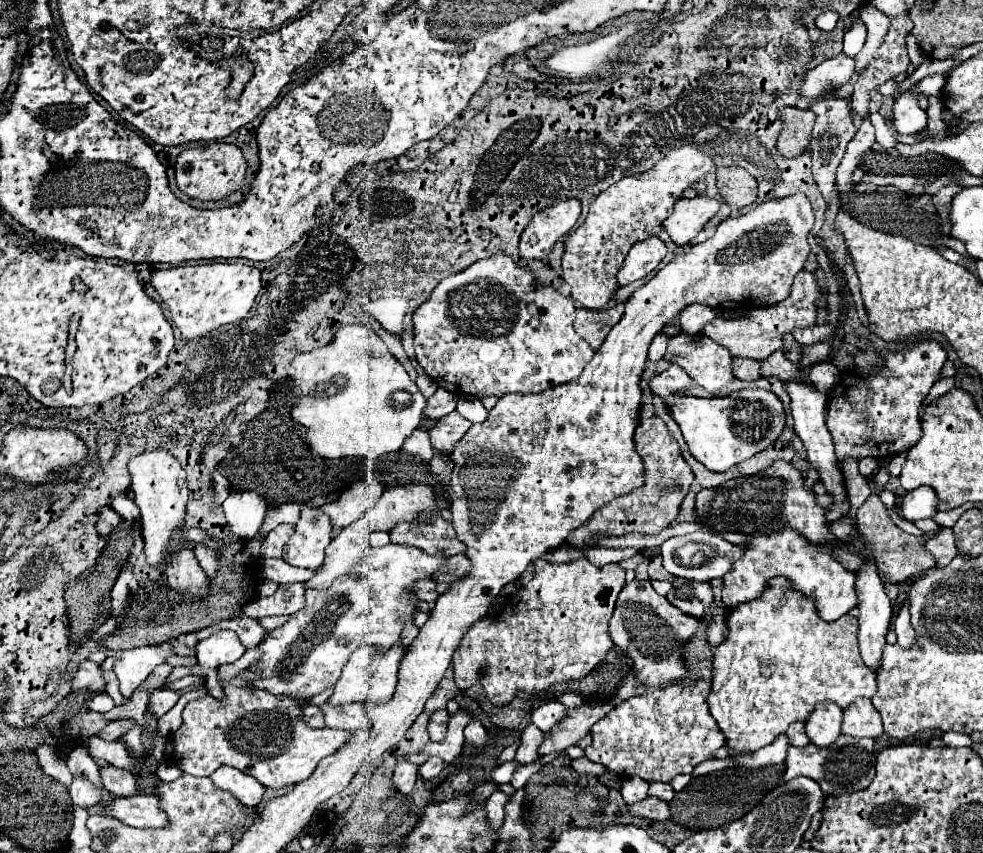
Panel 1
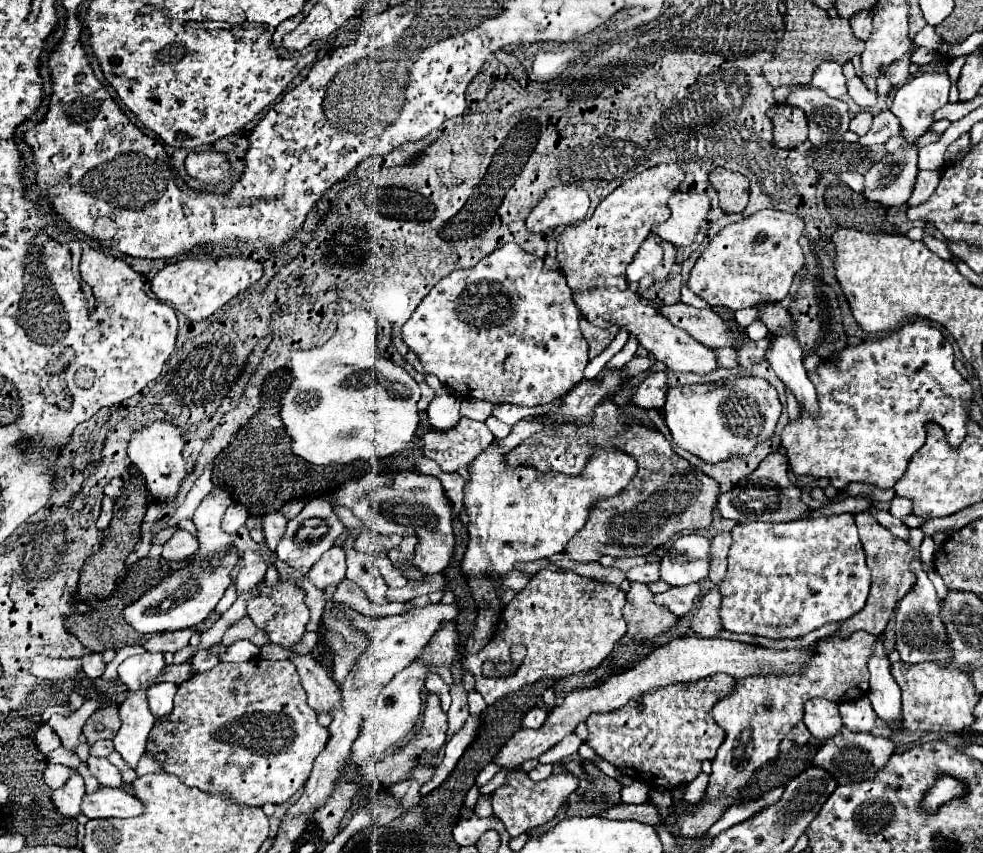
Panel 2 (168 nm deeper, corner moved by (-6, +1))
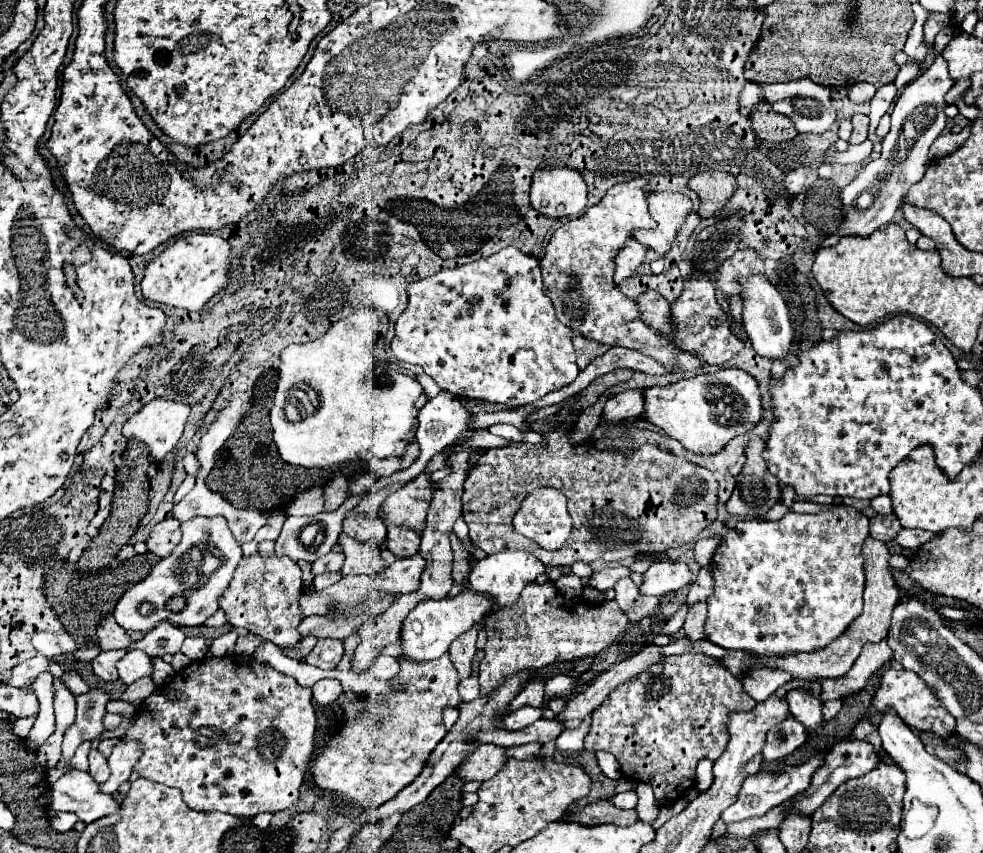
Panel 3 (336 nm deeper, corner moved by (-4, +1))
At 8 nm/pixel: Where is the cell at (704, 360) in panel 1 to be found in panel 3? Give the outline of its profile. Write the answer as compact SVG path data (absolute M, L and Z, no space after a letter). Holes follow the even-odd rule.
M643 178L613 186L599 204L555 230L541 258L541 270L545 292L549 294L561 324L589 340L639 350L671 370L673 358L681 354L681 350L675 348L665 334L643 324L635 302L621 294L613 284L613 258L623 248L625 240L631 238L631 230L635 226L653 226L653 218L647 212L647 194L649 186Z

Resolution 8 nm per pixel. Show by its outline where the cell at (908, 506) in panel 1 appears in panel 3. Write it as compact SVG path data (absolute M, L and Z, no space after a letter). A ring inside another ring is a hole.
M877 496L871 500L871 508L877 512L877 514L889 514L893 512L891 508L891 498L889 496Z

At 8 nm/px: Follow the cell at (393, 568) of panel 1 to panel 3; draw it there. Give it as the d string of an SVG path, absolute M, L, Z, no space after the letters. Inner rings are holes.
M349 510L349 514L343 520L343 532L353 536L359 542L377 542L383 544L387 540L387 528L379 518L357 514L355 510Z

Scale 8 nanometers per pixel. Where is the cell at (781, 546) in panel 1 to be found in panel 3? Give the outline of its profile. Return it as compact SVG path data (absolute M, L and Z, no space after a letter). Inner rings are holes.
M839 504L835 510L823 510L819 514L795 514L787 512L781 520L777 522L763 522L763 520L741 520L737 522L735 528L731 528L723 538L721 544L711 558L711 574L715 580L713 594L707 598L709 612L705 620L705 638L721 648L727 650L743 650L753 656L789 656L789 654L799 654L799 652L811 652L811 650L821 650L835 638L847 630L847 626L861 614L863 610L863 586L865 586L865 570L863 570L863 554L861 548L865 544L865 538L869 536L869 518L863 516L859 510L851 506Z

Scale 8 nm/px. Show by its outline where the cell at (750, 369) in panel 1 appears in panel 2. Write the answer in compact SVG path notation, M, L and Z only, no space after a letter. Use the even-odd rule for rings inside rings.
M719 348L719 350L715 350L715 354L723 368L737 368L737 350L735 348Z

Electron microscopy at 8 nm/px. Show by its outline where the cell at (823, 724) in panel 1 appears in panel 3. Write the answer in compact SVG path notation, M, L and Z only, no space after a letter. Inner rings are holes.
M791 688L787 694L787 704L789 712L793 714L795 720L799 720L807 730L815 730L823 718L821 718L821 700L813 698L807 690L803 688Z

